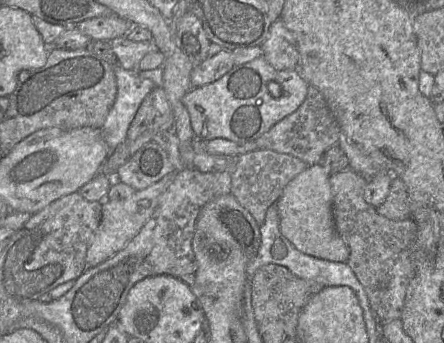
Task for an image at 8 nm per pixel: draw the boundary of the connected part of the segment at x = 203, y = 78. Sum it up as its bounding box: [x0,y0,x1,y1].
[190,49,234,88]

